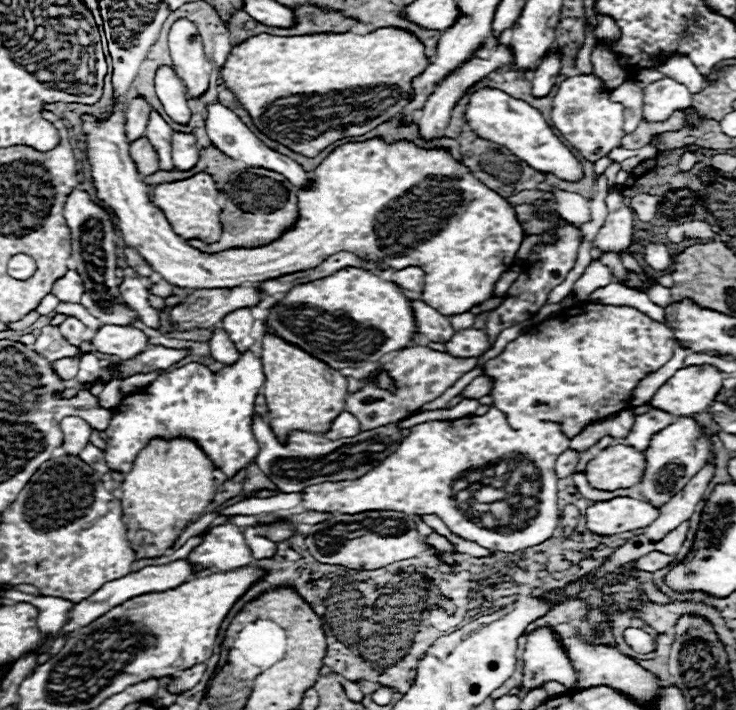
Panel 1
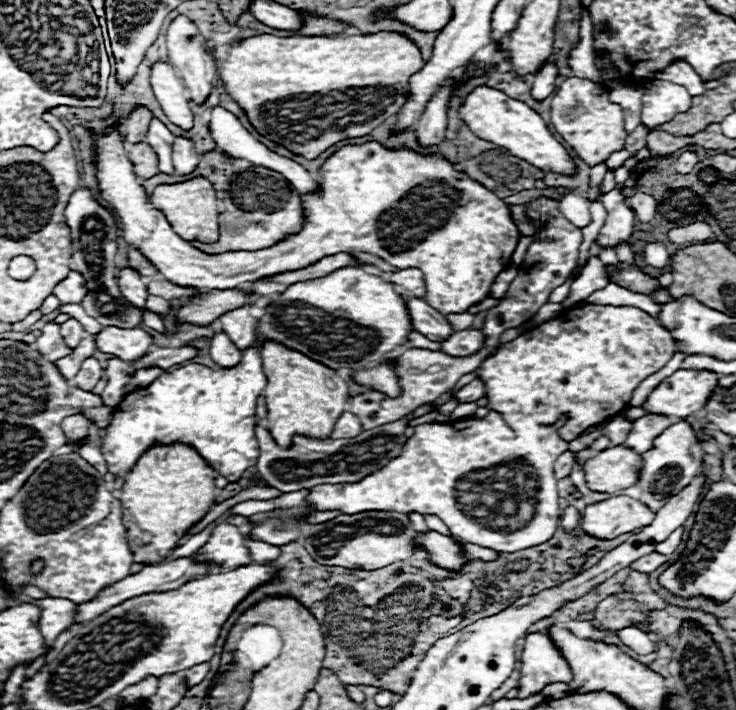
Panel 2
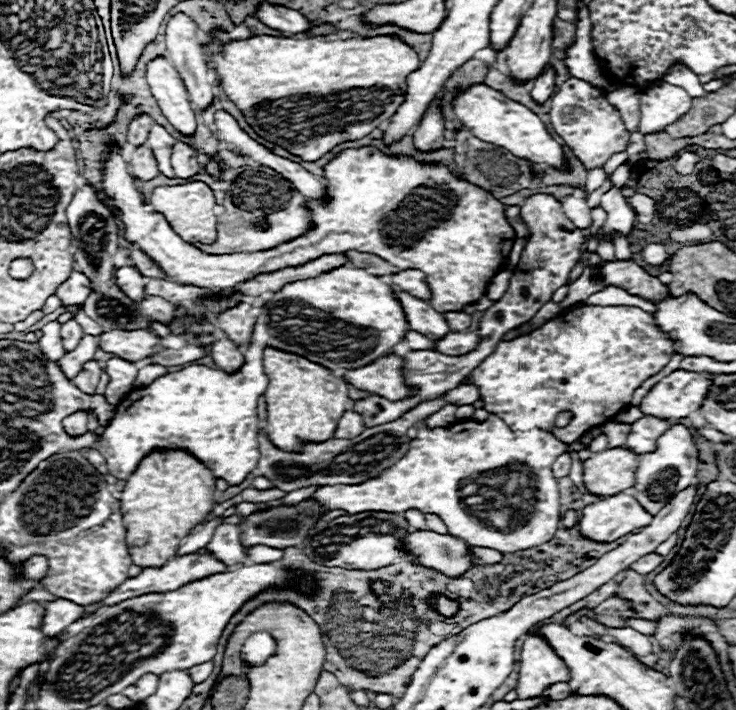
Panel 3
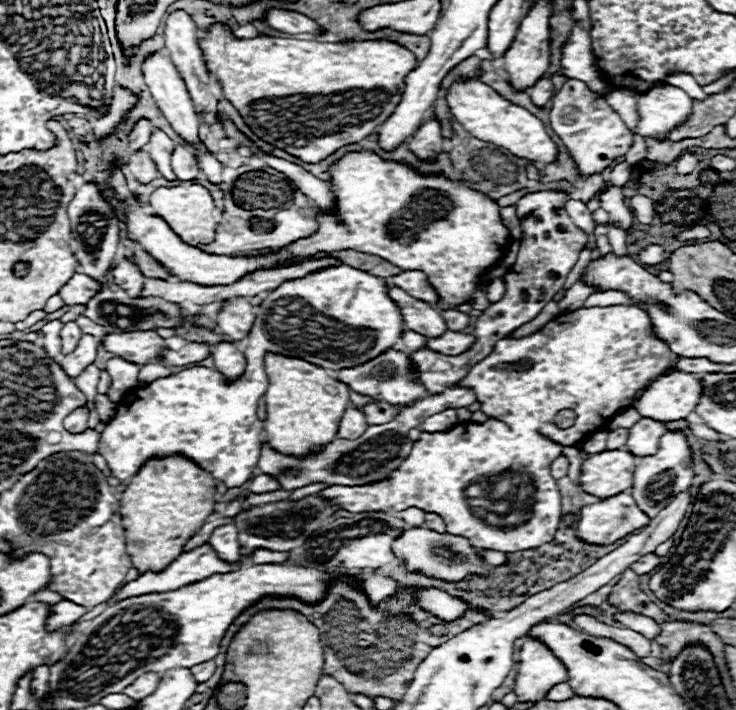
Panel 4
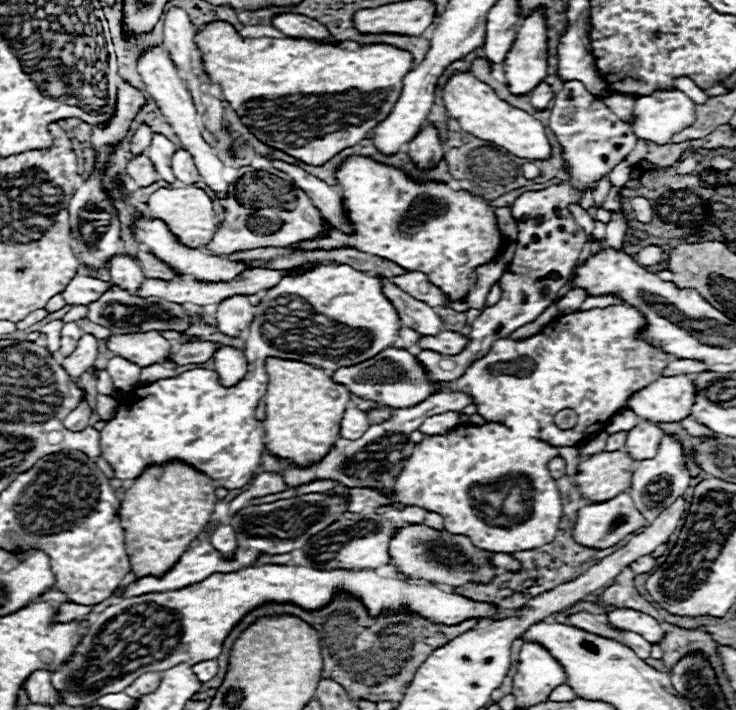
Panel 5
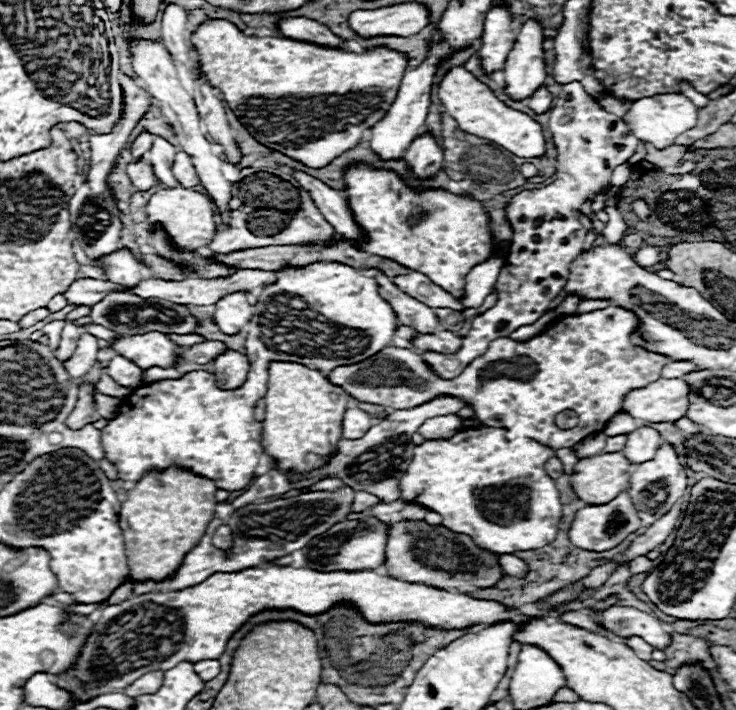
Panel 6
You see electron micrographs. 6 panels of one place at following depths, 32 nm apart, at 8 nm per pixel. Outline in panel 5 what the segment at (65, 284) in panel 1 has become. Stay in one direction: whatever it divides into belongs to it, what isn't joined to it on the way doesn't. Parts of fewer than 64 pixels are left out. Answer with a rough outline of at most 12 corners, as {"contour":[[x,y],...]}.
{"contour":[[76,276],[62,296],[66,304],[88,306],[110,288],[90,276]]}

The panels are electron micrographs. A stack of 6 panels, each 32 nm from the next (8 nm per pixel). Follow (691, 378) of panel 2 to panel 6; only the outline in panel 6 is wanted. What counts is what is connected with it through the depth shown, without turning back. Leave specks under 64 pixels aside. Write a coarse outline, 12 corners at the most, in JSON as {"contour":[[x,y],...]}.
{"contour":[[682,378],[656,380],[624,396],[622,412],[674,422],[688,408]]}

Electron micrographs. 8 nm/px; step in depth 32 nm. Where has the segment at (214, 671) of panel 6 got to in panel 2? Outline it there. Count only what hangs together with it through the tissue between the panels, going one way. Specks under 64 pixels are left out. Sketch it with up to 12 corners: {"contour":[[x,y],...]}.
{"contour":[[196,664],[184,670],[190,686],[202,682],[210,672],[210,664]]}

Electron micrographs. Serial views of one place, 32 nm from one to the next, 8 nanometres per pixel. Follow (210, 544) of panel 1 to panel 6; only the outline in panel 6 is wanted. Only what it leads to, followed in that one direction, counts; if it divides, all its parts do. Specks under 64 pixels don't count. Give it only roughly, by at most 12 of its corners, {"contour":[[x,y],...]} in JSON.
{"contour":[[218,526],[212,544],[222,550],[232,546],[232,530]]}

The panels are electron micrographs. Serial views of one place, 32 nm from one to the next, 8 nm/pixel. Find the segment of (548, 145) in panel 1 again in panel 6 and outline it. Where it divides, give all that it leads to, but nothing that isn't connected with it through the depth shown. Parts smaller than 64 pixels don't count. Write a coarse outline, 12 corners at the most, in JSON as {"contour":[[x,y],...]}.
{"contour":[[464,66],[436,84],[460,130],[520,158],[542,156],[542,126],[504,106]]}

